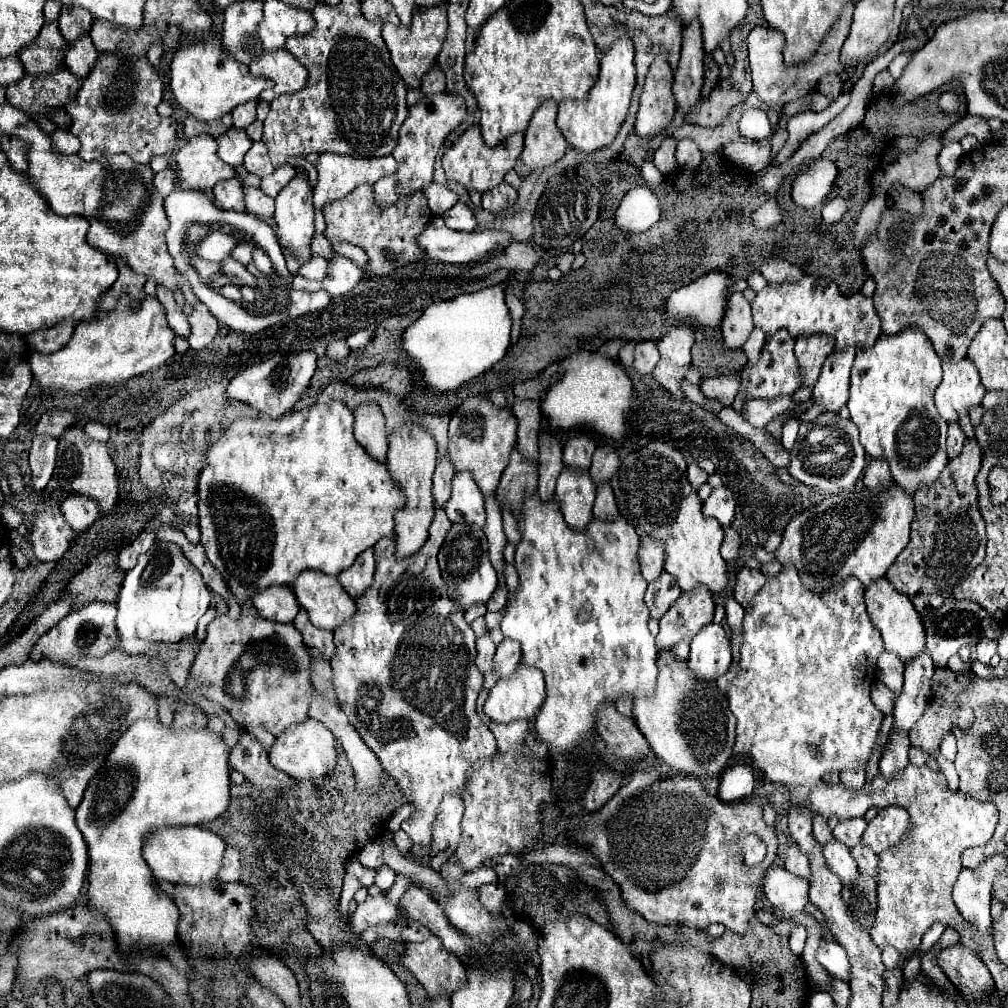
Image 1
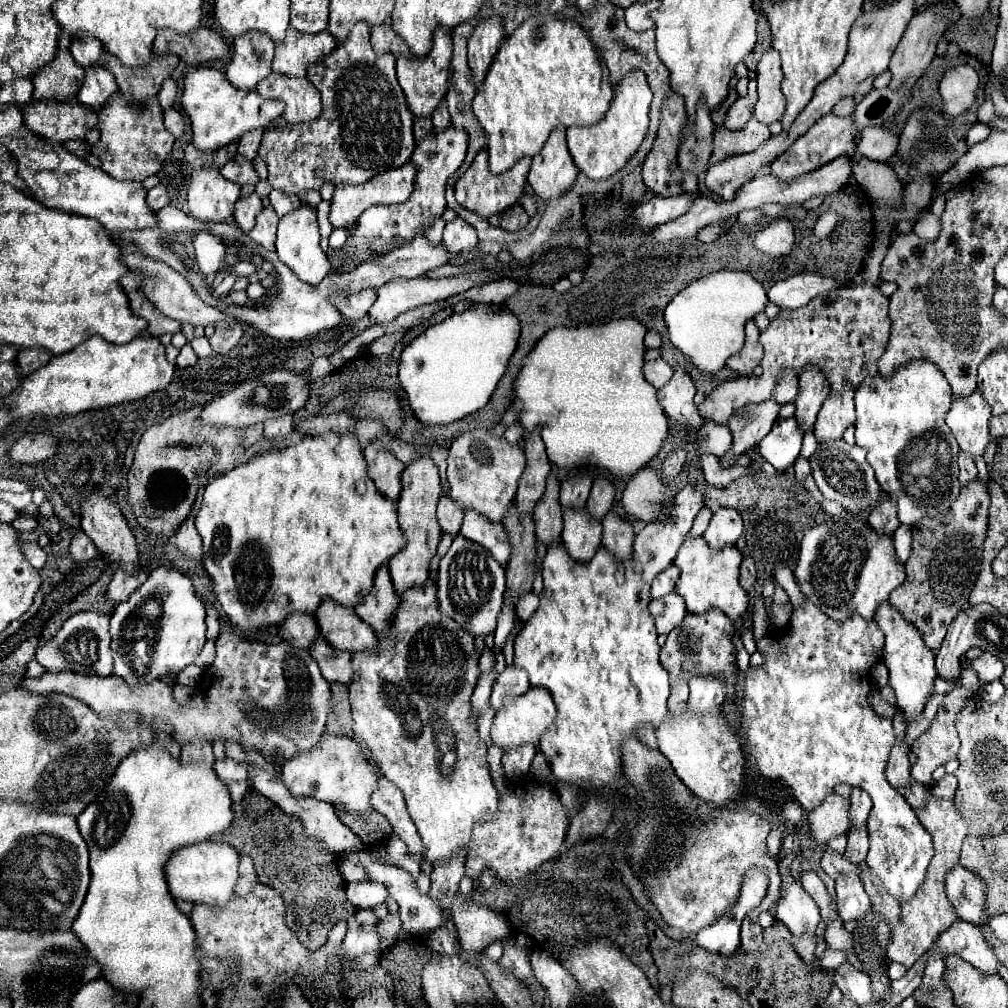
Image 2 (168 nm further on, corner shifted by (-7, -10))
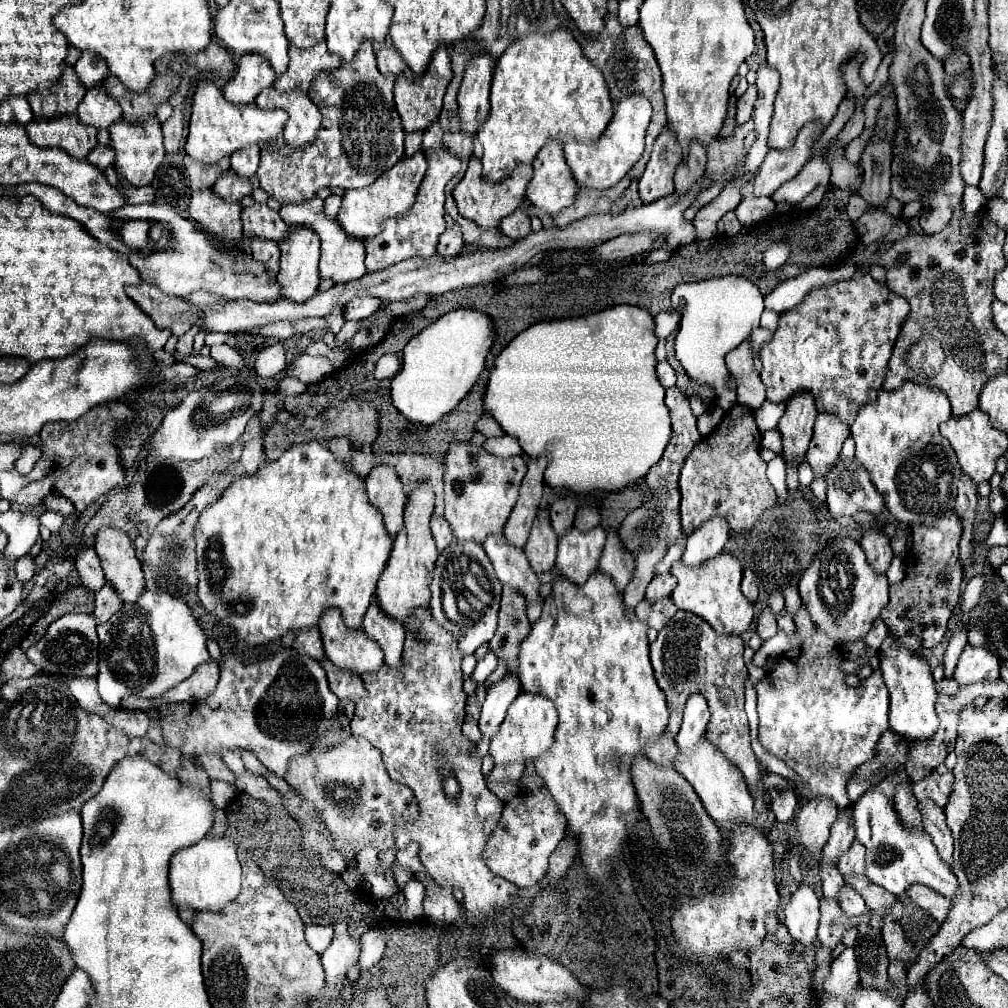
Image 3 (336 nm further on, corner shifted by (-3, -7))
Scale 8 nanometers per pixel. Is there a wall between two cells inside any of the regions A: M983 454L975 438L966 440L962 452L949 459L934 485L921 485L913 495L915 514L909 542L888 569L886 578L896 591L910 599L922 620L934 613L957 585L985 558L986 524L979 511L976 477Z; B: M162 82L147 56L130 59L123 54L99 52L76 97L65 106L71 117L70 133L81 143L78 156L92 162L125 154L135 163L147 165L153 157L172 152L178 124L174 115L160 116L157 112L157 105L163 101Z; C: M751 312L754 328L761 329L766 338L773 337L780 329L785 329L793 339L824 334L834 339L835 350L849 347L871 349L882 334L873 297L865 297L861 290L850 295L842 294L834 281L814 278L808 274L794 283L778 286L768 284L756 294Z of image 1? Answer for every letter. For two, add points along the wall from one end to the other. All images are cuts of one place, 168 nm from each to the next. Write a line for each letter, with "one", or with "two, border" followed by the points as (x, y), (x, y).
A: one
B: one
C: one

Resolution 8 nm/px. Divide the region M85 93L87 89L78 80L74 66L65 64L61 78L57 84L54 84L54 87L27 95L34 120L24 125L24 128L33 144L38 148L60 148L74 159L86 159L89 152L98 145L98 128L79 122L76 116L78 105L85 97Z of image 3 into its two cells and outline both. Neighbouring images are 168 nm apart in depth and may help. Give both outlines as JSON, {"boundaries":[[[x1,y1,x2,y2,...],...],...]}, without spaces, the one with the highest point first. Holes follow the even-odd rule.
{"boundaries":[[[64,65,59,82,43,92,27,95,34,119,55,118,76,114,78,105,85,97,87,89,78,80,74,66]],[[76,114,34,119,24,128,38,148,60,148,74,159,86,159,98,145,98,128,79,122]]]}

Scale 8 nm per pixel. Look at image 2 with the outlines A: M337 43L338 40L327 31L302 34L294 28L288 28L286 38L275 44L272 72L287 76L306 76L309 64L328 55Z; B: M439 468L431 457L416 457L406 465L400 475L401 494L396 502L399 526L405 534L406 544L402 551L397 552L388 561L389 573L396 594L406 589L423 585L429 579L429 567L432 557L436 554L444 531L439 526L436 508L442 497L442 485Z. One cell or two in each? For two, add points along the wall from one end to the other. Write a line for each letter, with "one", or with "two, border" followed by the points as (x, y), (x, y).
A: one
B: one

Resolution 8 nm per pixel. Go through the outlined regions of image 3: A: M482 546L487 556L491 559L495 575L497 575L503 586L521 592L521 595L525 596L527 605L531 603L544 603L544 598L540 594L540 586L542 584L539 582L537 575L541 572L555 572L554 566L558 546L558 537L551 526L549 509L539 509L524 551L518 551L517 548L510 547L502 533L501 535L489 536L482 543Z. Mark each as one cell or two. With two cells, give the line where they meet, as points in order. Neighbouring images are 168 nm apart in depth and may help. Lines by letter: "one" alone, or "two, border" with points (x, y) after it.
A: two, border (524, 551), (528, 565), (537, 574)

